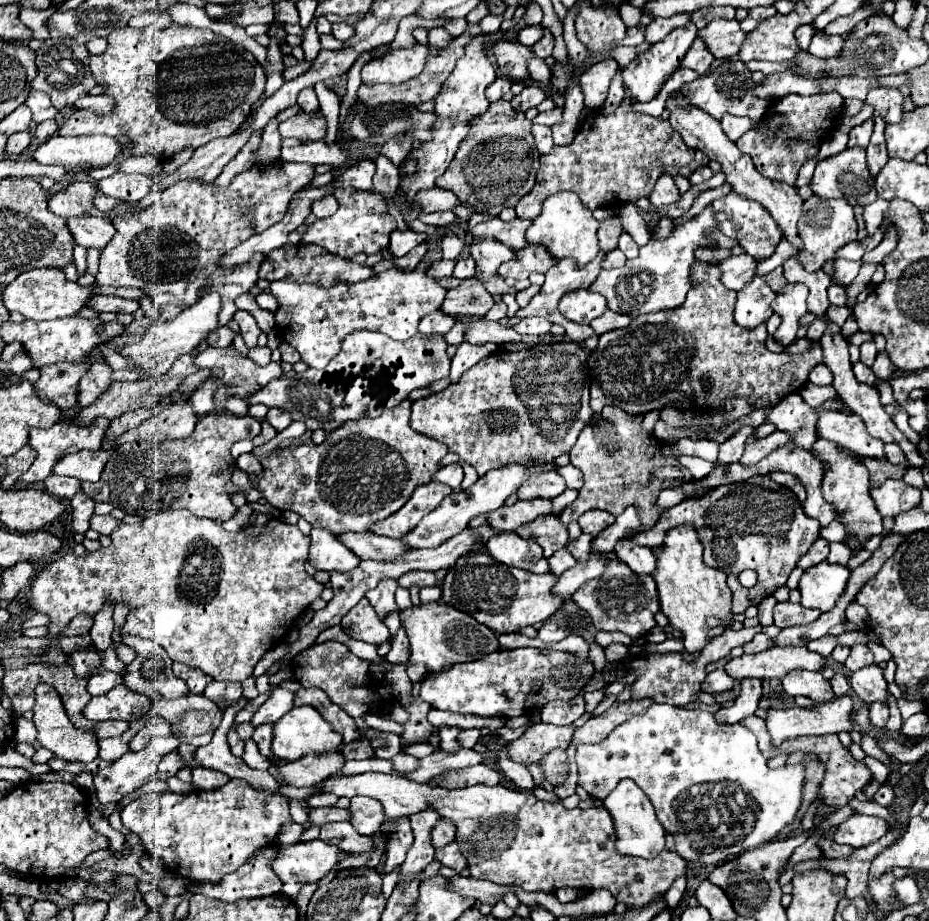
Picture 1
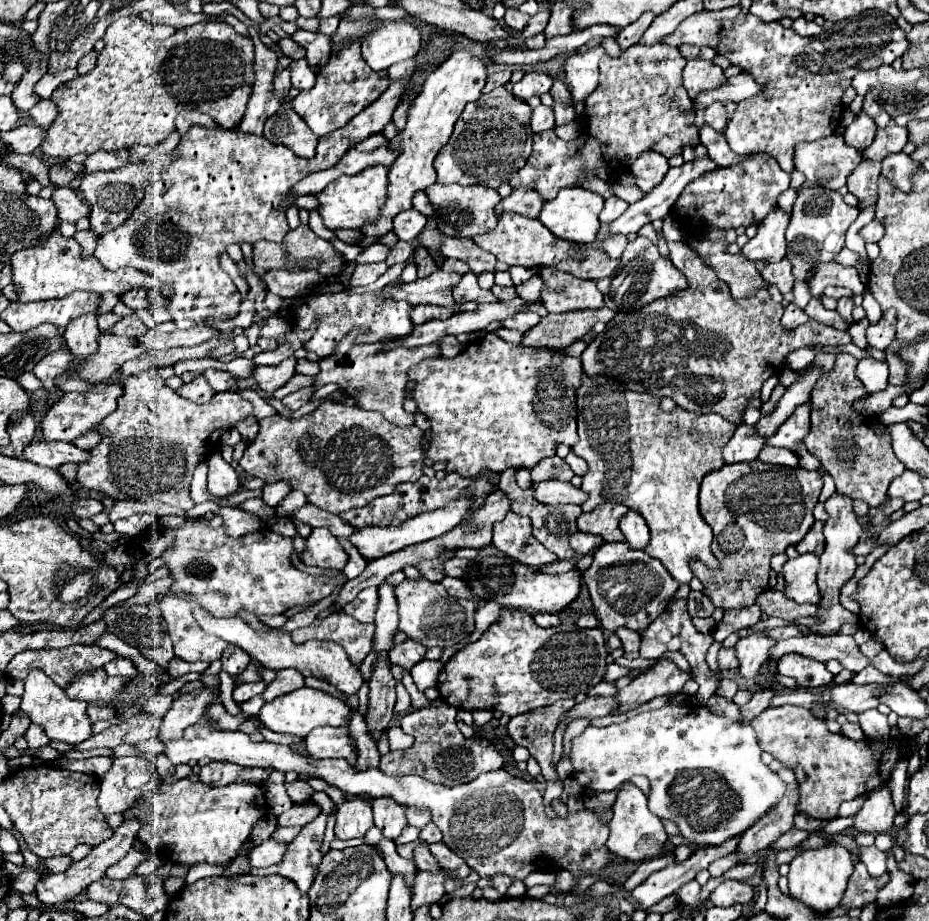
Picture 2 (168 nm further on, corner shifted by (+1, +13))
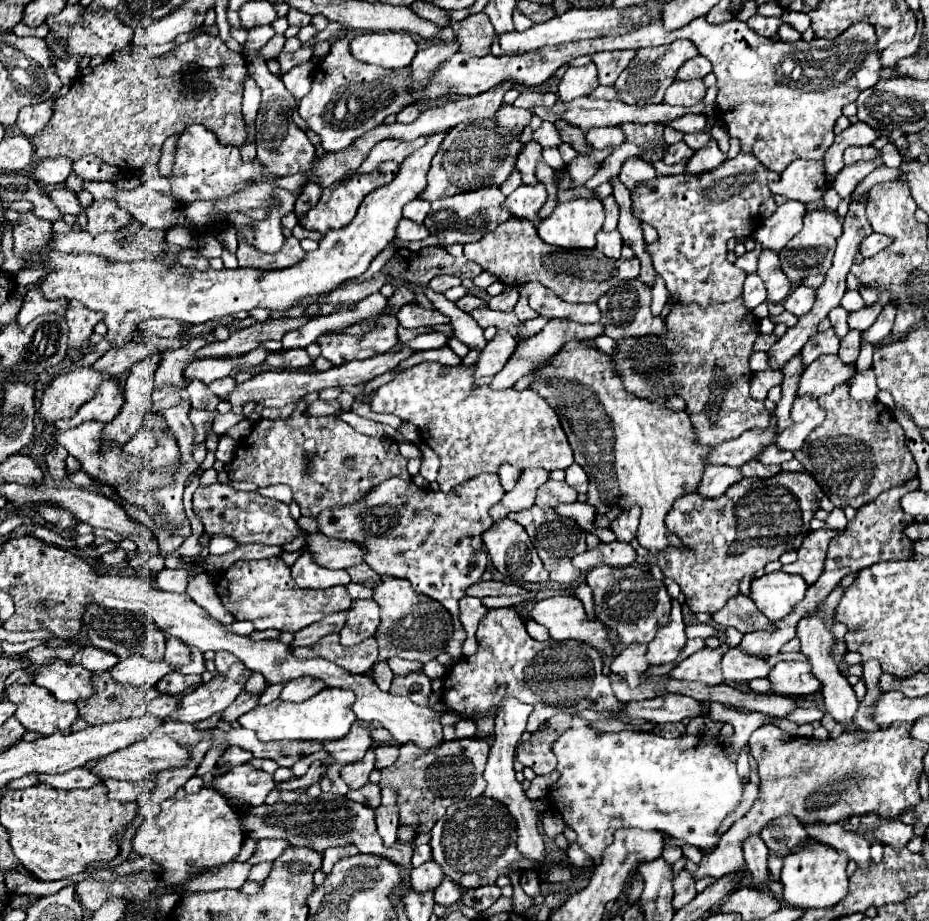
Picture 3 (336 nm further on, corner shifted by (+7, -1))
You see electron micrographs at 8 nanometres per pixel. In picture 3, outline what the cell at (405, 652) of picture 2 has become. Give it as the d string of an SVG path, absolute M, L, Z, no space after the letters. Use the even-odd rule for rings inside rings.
M426 674L396 676L390 692L394 696L408 696L418 706L428 706L428 700L430 700L430 694L432 694L430 678Z

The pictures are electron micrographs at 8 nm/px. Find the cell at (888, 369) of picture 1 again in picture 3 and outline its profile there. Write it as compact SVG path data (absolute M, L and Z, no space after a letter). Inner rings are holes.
M888 304L888 306L882 310L882 314L878 316L878 320L864 332L864 338L866 338L868 342L872 342L872 344L882 342L882 340L890 334L890 330L892 330L894 316L896 316L896 308L894 308L894 304Z

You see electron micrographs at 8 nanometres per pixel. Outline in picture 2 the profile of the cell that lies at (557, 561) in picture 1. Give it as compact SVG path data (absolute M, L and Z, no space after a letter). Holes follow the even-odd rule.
M576 532L576 534L570 534L568 538L568 544L574 548L574 552L578 556L584 556L588 554L594 546L600 546L604 540L600 536L594 536L594 534L584 534L584 532Z

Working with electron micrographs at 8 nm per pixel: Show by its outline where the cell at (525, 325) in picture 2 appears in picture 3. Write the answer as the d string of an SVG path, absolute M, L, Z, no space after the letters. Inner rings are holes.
M498 332L496 338L490 340L486 348L480 352L474 364L474 378L498 374L504 368L506 360L512 356L516 344L518 344L518 338L512 338L508 332Z

